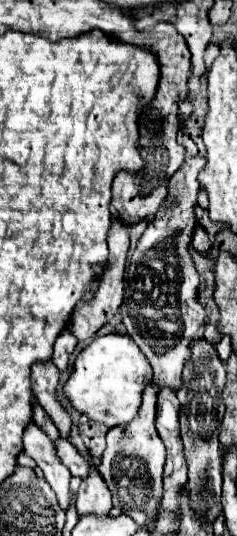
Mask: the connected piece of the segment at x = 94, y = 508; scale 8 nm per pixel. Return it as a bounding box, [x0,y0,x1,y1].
[76,464,112,516]

